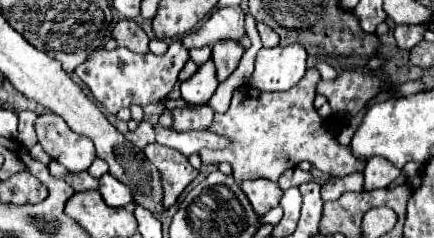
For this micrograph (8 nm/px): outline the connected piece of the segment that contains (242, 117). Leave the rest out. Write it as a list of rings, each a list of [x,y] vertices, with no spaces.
[[[308,69],[302,81],[294,89],[288,89],[284,93],[262,93],[258,89],[238,87],[234,91],[230,109],[224,115],[216,113],[214,125],[210,127],[212,133],[232,139],[232,145],[220,151],[200,151],[202,163],[228,161],[234,169],[232,175],[240,183],[260,177],[278,181],[284,171],[296,167],[300,161],[310,161],[316,169],[332,177],[362,173],[366,161],[358,159],[350,147],[340,145],[332,119],[318,115],[318,111],[314,109],[318,79],[320,73],[316,69]]]

